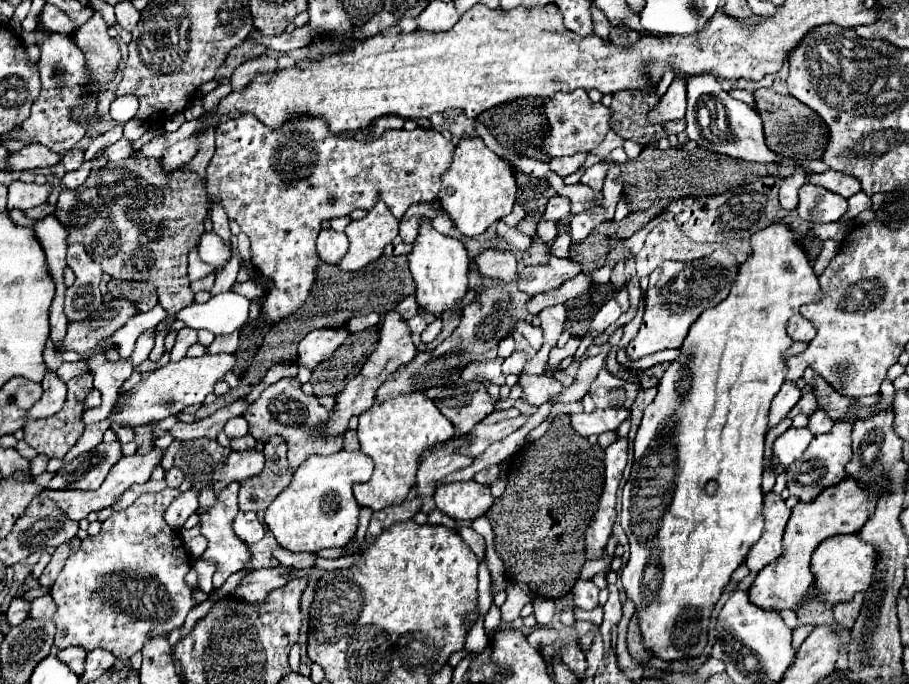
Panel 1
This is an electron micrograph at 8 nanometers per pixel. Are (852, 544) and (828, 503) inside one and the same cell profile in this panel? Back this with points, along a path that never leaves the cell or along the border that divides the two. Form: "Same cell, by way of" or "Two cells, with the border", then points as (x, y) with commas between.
Two cells, with the border (817, 598), (818, 592), (815, 586), (815, 577), (811, 570), (811, 560), (814, 551), (828, 537), (859, 532)

